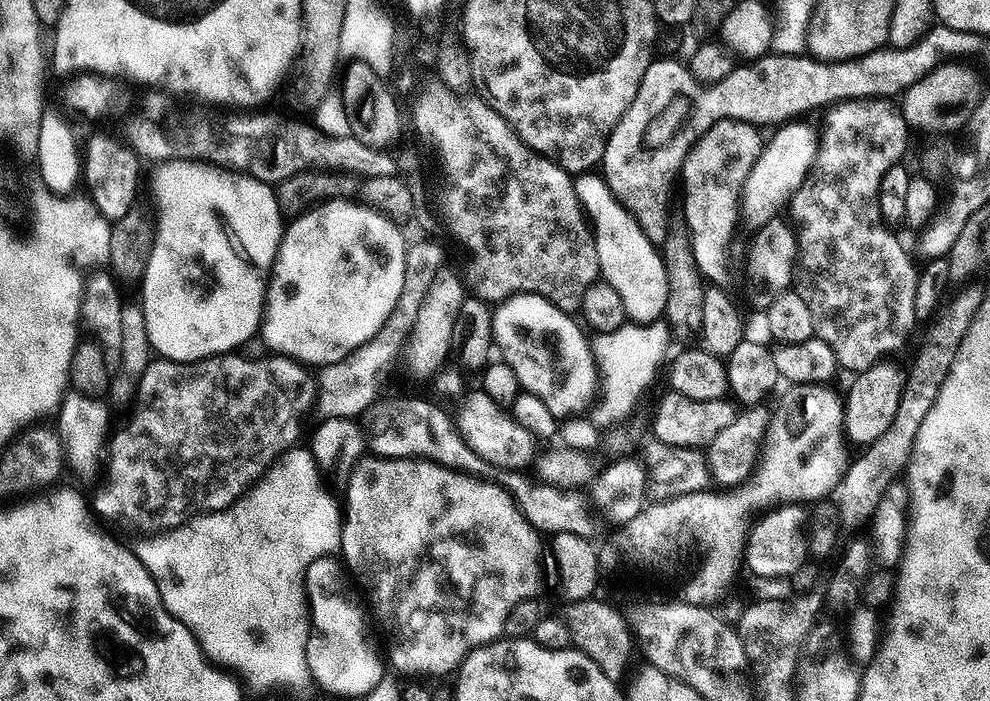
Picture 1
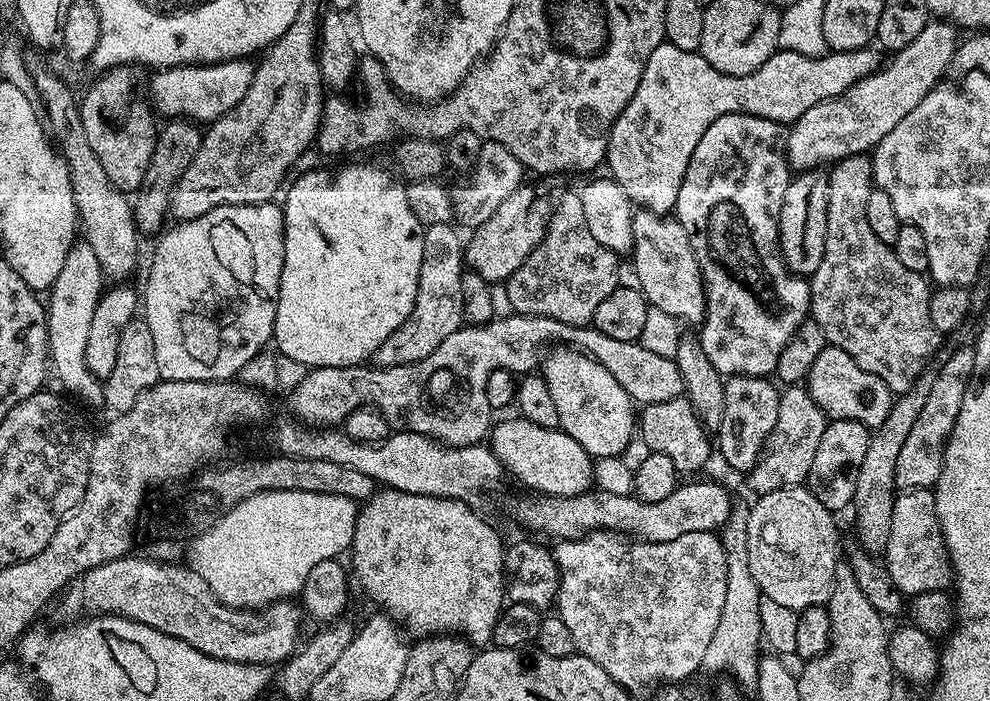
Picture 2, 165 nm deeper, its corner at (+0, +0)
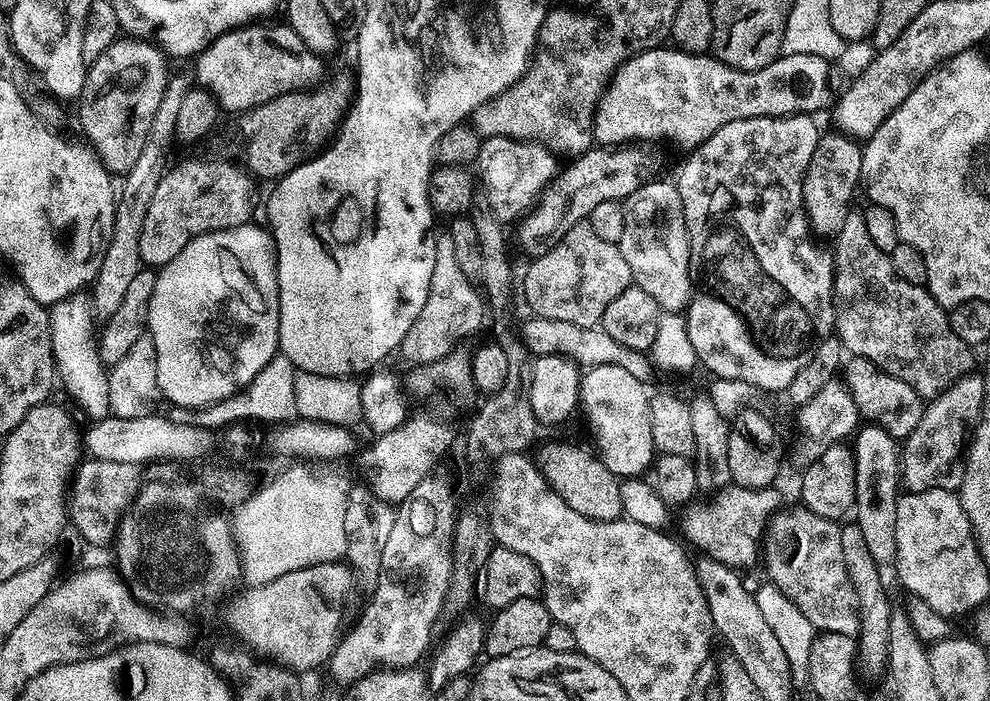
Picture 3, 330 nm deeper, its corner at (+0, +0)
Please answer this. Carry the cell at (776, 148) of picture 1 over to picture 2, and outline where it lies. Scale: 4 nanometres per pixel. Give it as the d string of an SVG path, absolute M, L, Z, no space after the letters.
M940 18L933 19L922 30L922 34L918 34L918 38L910 42L910 46L906 46L889 59L892 60L889 64L887 61L877 72L871 72L869 76L850 86L842 95L832 96L818 106L806 110L806 114L799 116L791 125L792 132L790 128L786 136L789 165L796 170L816 170L821 166L844 160L847 156L858 156L875 149L876 145L882 142L882 138L886 138L886 134L890 134L890 130L894 130L894 126L898 126L898 122L902 122L902 118L906 118L906 114L910 114L910 110L914 110L914 106L918 106L918 102L926 98L928 91L945 79L944 71L947 73L951 69L956 53L958 35L956 36L955 31L957 32L957 29L951 23Z

